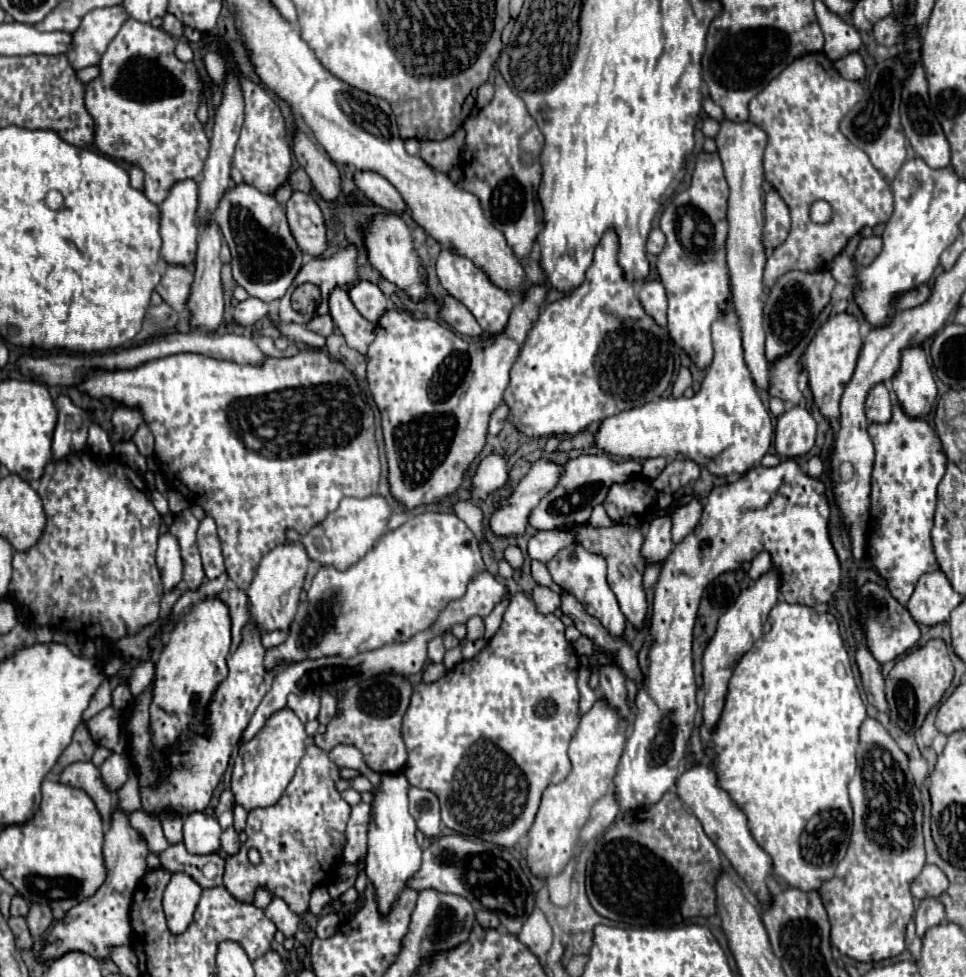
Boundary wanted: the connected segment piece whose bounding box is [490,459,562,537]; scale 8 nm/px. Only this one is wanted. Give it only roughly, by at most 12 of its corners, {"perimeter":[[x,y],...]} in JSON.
{"perimeter":[[540,459],[490,515],[496,537],[526,533],[528,513],[556,485]]}

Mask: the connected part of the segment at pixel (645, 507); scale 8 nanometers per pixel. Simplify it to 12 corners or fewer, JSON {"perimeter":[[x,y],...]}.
{"perimeter":[[642,475],[614,483],[602,505],[612,521],[650,511],[658,491]]}

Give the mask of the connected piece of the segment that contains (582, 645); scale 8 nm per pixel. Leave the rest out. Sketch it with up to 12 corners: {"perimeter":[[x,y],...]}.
{"perimeter":[[582,635],[574,641],[578,655],[592,657],[594,643]]}

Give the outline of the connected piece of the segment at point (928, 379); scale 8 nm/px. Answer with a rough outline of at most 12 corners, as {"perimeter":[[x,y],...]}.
{"perimeter":[[922,347],[902,353],[892,379],[910,417],[926,417],[936,383]]}

